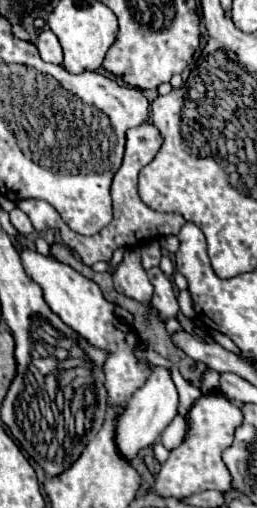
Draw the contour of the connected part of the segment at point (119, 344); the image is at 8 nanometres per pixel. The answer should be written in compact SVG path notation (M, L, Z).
M21 246L21 262L31 280L35 280L41 290L43 298L49 304L49 308L59 314L59 318L71 326L75 332L79 332L83 338L87 338L93 346L103 348L109 352L109 358L105 360L105 388L107 388L107 404L125 404L127 394L135 392L137 388L143 386L143 382L149 376L151 364L145 360L139 360L133 356L133 348L139 344L137 332L123 324L115 312L113 304L109 304L97 282L85 278L81 272L73 270L71 266L55 260L53 256L43 256L31 246Z

